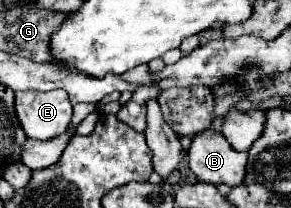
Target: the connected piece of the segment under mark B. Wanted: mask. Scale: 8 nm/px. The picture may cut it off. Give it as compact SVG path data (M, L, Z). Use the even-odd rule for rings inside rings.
M205 130L193 136L187 150L191 172L209 184L239 186L245 178L245 152L235 152L231 144L215 130Z

